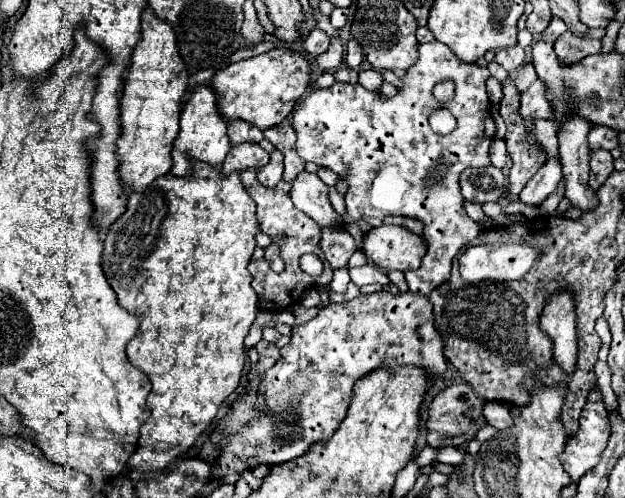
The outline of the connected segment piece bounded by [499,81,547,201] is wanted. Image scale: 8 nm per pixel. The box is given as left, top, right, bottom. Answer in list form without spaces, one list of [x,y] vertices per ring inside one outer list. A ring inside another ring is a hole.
[[[503,81],[503,101],[499,107],[499,113],[507,125],[507,153],[513,159],[513,165],[509,169],[507,177],[507,189],[509,189],[509,201],[517,201],[521,189],[527,185],[527,181],[539,171],[539,167],[545,163],[545,151],[537,147],[535,143],[527,141],[527,131],[533,121],[525,123],[521,115],[517,115],[517,99],[519,91],[515,89],[513,81]]]

